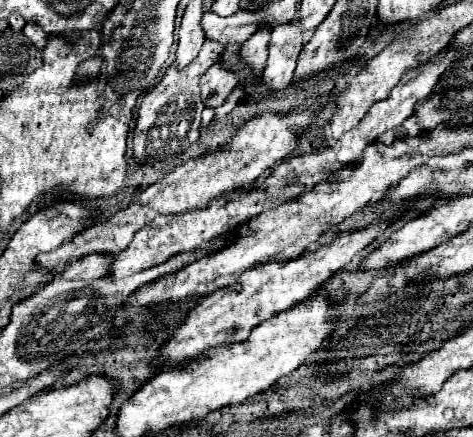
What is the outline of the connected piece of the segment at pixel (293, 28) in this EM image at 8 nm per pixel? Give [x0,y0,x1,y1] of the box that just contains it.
[263,24,303,92]

